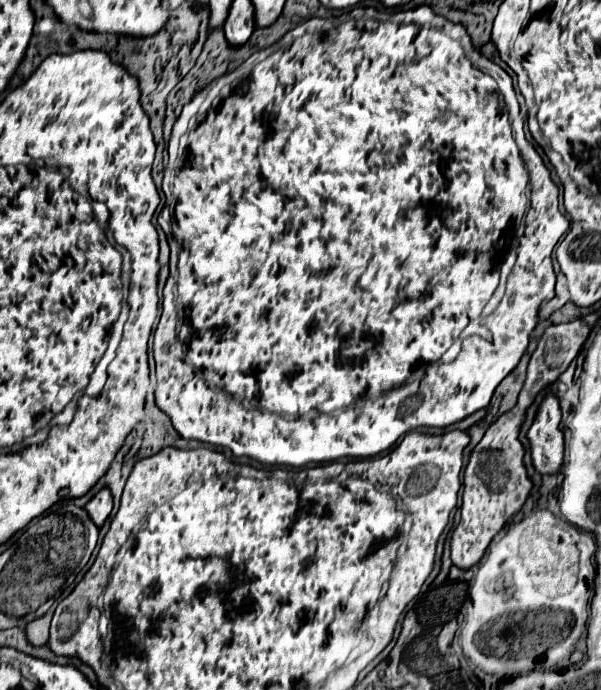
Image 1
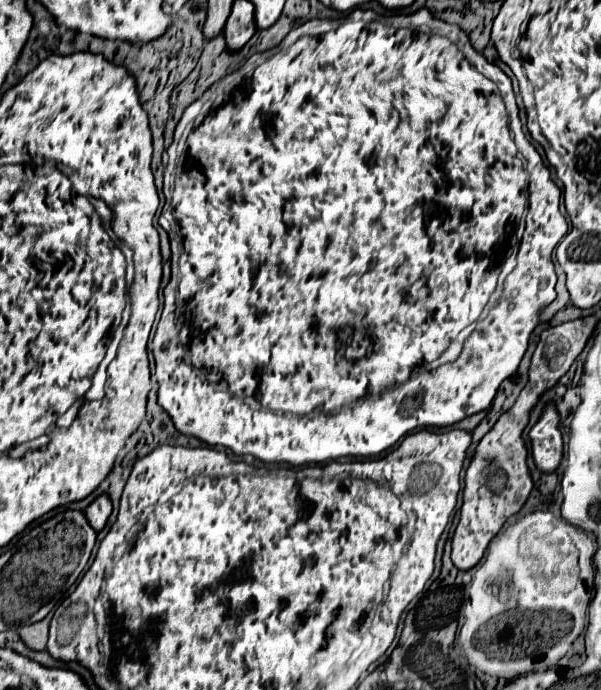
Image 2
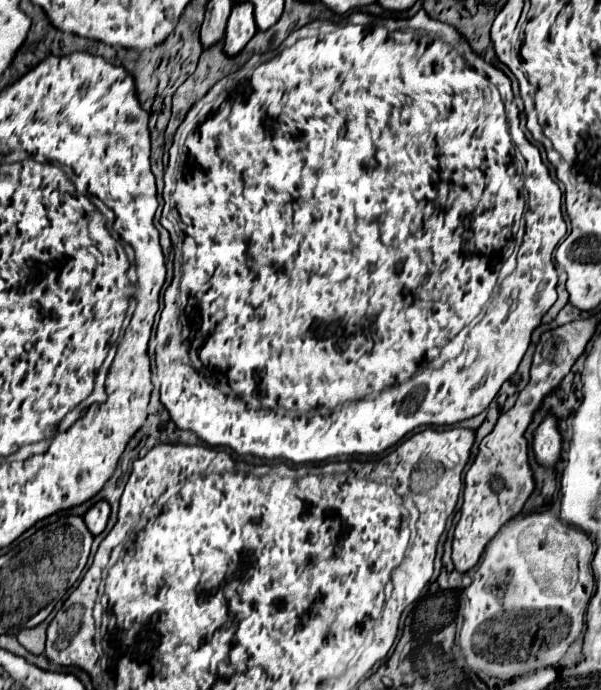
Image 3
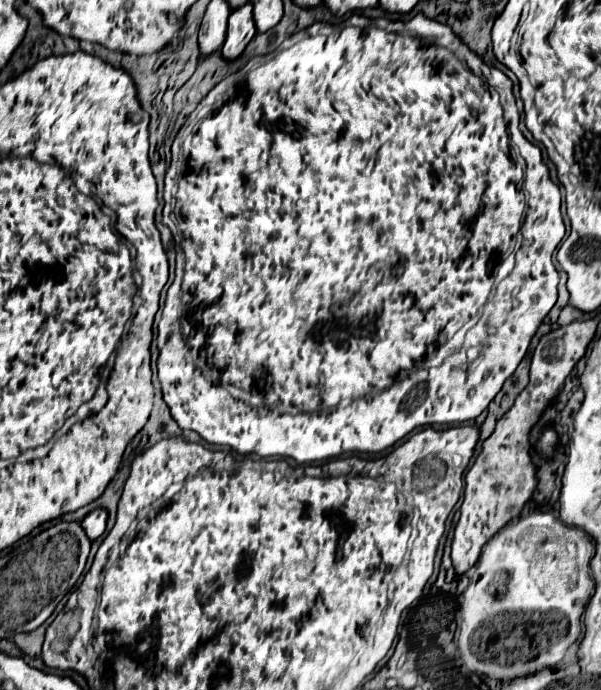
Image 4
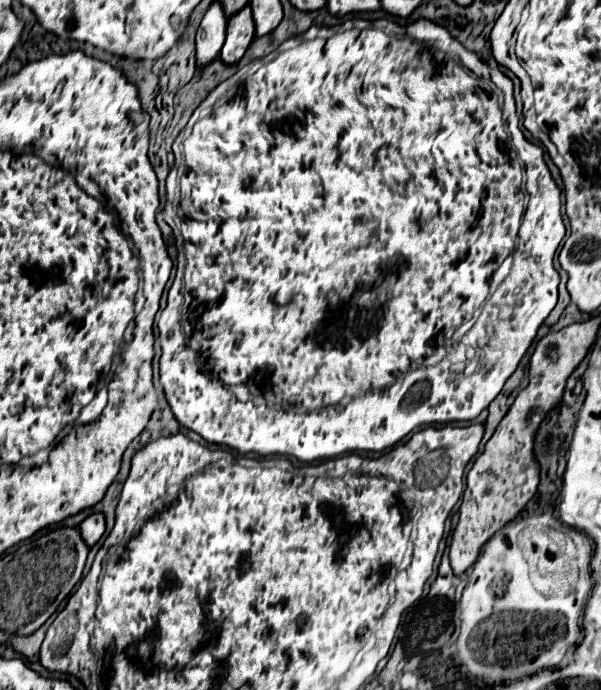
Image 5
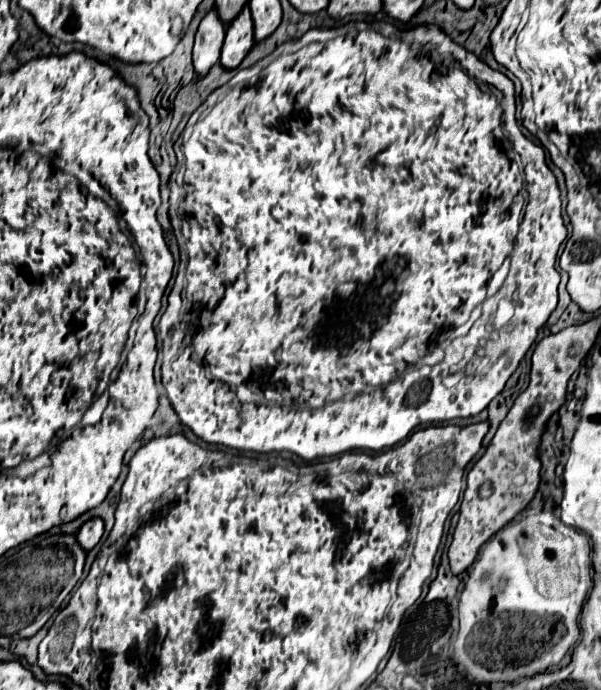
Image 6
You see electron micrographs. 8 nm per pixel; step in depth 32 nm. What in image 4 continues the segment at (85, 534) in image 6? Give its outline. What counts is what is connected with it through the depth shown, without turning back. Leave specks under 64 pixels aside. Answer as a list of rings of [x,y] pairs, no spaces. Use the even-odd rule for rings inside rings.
[[[104,506],[94,508],[94,510],[82,520],[84,530],[88,532],[88,536],[92,536],[92,540],[96,540],[96,538],[104,532],[104,528],[106,528],[106,520],[108,520],[108,510],[106,510]]]

